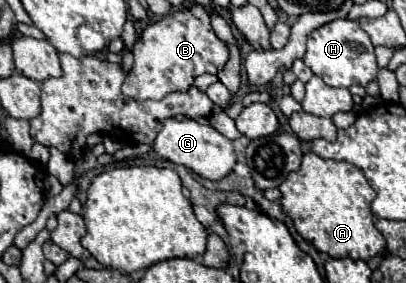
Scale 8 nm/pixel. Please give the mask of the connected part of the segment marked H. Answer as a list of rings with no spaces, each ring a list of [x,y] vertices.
[[[348,18],[328,22],[310,34],[304,64],[316,76],[320,76],[328,86],[342,86],[342,88],[350,88],[352,84],[366,86],[370,80],[376,78],[378,72],[374,46],[368,34],[358,26],[356,20],[348,20]]]

